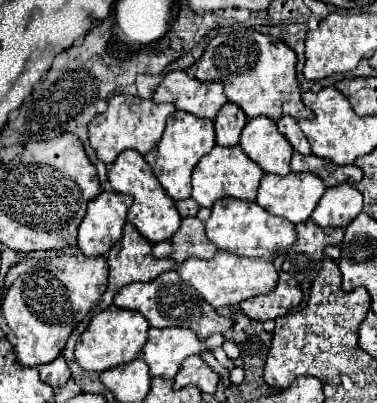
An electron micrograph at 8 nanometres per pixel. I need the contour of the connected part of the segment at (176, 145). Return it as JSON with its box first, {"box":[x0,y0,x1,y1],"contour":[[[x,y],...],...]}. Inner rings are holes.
{"box":[145,110,215,200],"contour":[[[177,110],[167,118],[167,126],[161,136],[161,142],[157,144],[157,148],[153,148],[145,156],[145,160],[151,166],[151,170],[155,172],[155,176],[159,178],[165,192],[173,200],[183,200],[183,198],[191,196],[191,172],[193,172],[197,160],[201,156],[205,156],[207,152],[211,152],[213,146],[215,146],[213,122],[205,120],[205,118],[197,118],[189,112]]]}

